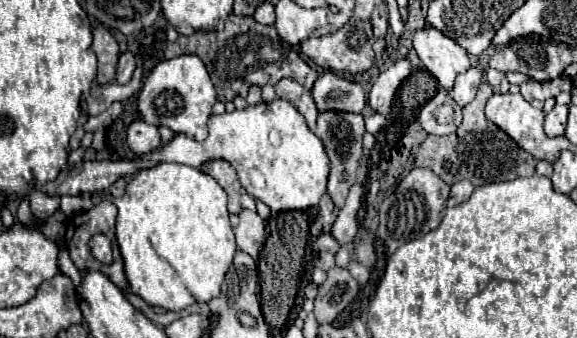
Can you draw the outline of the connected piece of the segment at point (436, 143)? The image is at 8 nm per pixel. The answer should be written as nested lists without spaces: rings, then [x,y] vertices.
[[[481,83],[477,97],[463,107],[463,123],[453,135],[437,137],[429,135],[415,157],[417,167],[429,167],[437,173],[447,185],[453,185],[461,179],[469,179],[473,185],[487,185],[499,181],[511,181],[517,177],[535,175],[535,159],[523,151],[505,131],[501,131],[495,123],[485,117],[485,105],[493,95],[493,87],[489,83]]]

